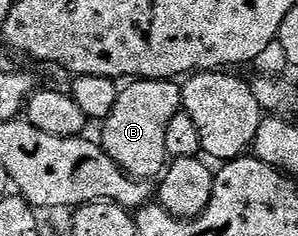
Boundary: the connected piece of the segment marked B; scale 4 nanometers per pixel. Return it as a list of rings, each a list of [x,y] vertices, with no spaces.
[[[128,80],[120,88],[113,111],[102,122],[102,149],[121,166],[128,177],[158,178],[169,164],[165,151],[165,131],[169,127],[169,119],[173,119],[173,115],[181,111],[182,103],[183,90],[178,80]]]

